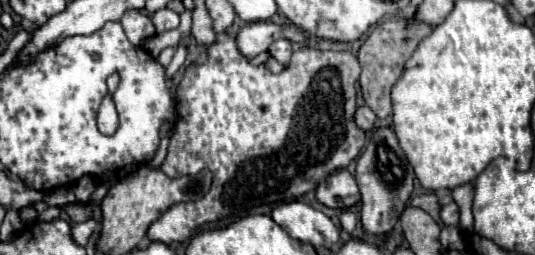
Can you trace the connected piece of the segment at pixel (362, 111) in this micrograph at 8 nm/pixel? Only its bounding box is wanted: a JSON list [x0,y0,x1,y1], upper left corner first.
[356,106,376,132]

